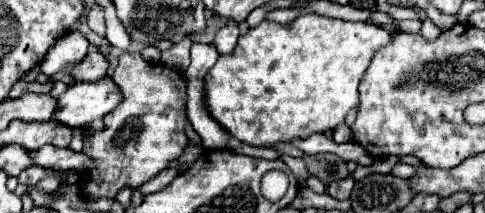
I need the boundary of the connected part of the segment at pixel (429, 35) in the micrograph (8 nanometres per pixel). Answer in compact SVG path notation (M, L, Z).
M426 18L423 22L422 22L422 26L421 26L421 35L426 39L426 40L435 40L441 33L441 30L436 27L436 25L434 25L434 23L432 23L432 21L428 18Z

